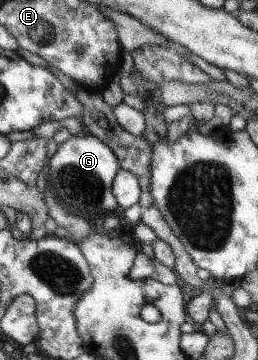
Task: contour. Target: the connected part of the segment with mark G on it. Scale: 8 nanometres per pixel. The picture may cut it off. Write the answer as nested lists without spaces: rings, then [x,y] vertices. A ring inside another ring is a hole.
[[[85,133],[80,136],[72,135],[72,137],[64,141],[57,150],[56,154],[48,161],[50,171],[47,174],[48,187],[55,191],[59,200],[63,201],[65,205],[74,207],[76,211],[80,211],[80,215],[86,215],[88,219],[96,219],[96,215],[100,215],[100,213],[116,211],[119,205],[113,194],[112,186],[120,167],[118,165],[118,159],[112,152],[112,149],[96,136]]]

